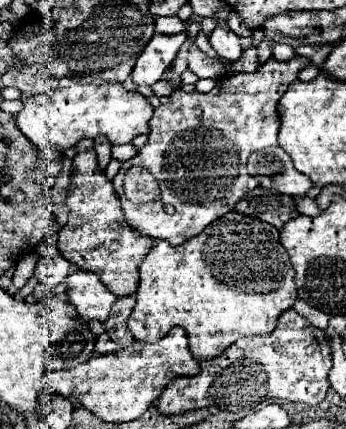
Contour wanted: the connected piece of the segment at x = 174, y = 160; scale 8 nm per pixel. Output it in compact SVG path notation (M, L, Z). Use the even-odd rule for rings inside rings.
M295 56L289 62L269 58L257 72L225 76L225 80L219 80L217 86L207 94L187 94L183 90L175 90L167 104L155 108L149 122L151 132L147 144L135 158L123 162L119 174L113 178L113 186L121 198L127 224L133 230L137 228L141 236L167 240L171 246L179 246L199 234L213 220L231 212L239 198L257 186L255 178L247 174L247 158L251 152L255 152L255 146L277 144L277 132L281 126L277 104L287 92L289 84L299 78L303 68L305 58L301 56ZM185 124L191 126L185 128ZM129 166L147 166L147 170L159 178L159 188L163 190L161 202L135 206L125 198L123 172ZM163 202L173 204L175 212L167 214L163 210Z

